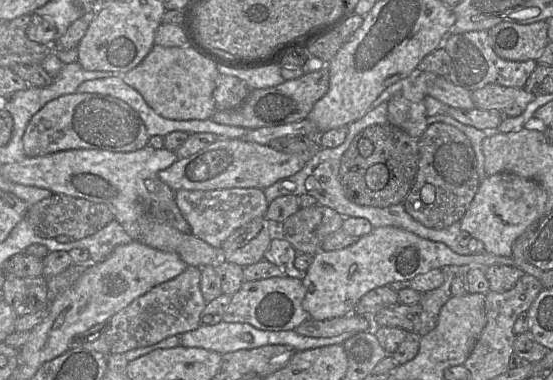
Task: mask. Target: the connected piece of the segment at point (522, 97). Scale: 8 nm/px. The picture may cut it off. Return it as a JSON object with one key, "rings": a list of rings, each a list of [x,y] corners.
{"rings":[[[487,84],[471,92],[475,108],[497,110],[504,117],[516,117],[537,97],[521,87]]]}

